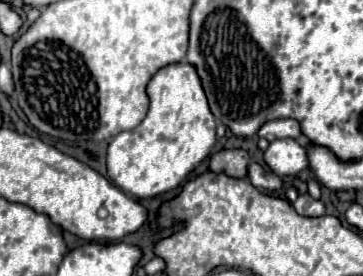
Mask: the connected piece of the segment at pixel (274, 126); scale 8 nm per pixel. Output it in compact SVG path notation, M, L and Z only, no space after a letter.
M285 118L285 120L271 120L271 122L265 122L259 132L257 132L261 138L267 138L269 142L277 140L277 138L301 138L301 128L299 128L299 122L291 120L291 118Z

